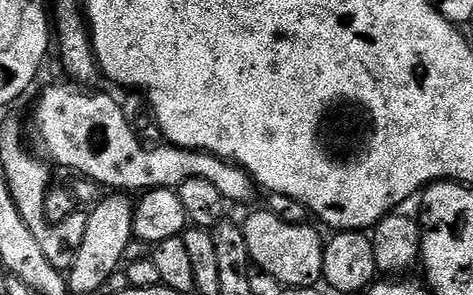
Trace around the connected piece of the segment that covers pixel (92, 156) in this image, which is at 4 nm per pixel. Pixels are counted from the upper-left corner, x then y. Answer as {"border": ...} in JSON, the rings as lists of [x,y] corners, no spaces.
{"border":[[[67,83],[68,85],[48,85],[40,93],[40,98],[36,101],[36,110],[32,113],[32,125],[36,128],[36,137],[40,140],[40,145],[44,148],[44,153],[56,165],[61,165],[64,169],[73,169],[76,175],[83,175],[87,180],[95,182],[97,185],[103,187],[108,191],[128,191],[124,189],[140,189],[139,191],[147,191],[150,189],[175,189],[179,190],[182,183],[186,183],[186,179],[206,179],[210,183],[214,183],[214,187],[218,187],[218,191],[222,191],[225,202],[236,205],[244,205],[247,201],[252,201],[258,194],[258,186],[253,181],[250,174],[245,169],[240,168],[239,165],[233,165],[231,161],[224,161],[220,157],[215,157],[213,153],[200,153],[196,149],[180,149],[176,145],[169,145],[167,143],[156,143],[149,147],[145,142],[141,141],[139,135],[132,130],[130,123],[124,114],[124,106],[119,100],[115,101],[112,97],[107,97],[104,93],[92,93],[96,91],[89,91],[87,88],[81,87],[75,83]]]}

